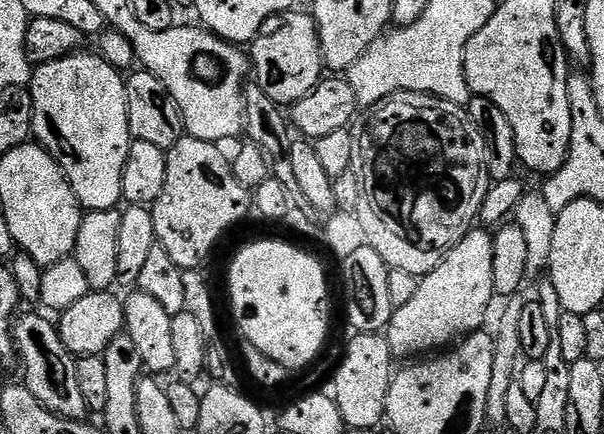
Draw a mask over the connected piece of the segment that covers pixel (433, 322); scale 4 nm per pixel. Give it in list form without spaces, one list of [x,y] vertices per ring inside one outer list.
[[[475,228],[462,235],[460,244],[447,252],[432,272],[421,275],[416,296],[395,309],[384,331],[395,359],[413,359],[441,351],[487,325],[486,313],[490,310],[490,301],[496,298],[492,284],[493,255],[493,233],[486,228]]]

